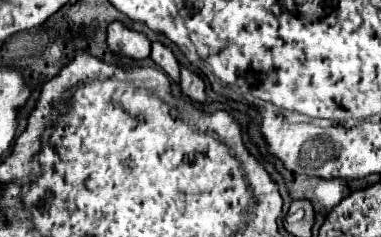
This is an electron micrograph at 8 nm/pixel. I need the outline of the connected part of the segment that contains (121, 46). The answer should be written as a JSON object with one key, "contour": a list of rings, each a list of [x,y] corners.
{"contour":[[[114,21],[108,25],[108,49],[114,55],[130,59],[146,59],[150,55],[150,41],[144,33],[136,33],[122,23]]]}

